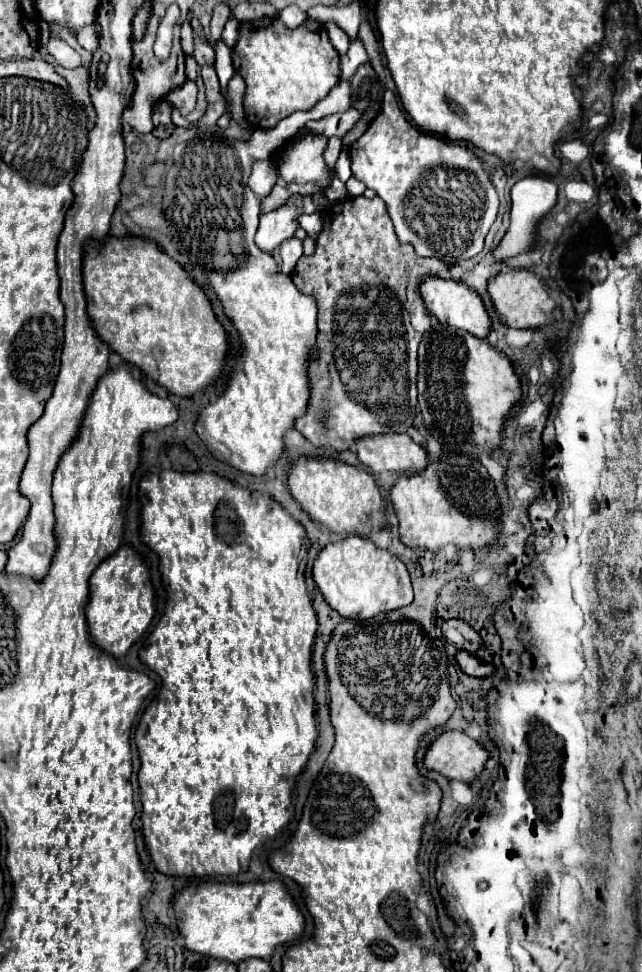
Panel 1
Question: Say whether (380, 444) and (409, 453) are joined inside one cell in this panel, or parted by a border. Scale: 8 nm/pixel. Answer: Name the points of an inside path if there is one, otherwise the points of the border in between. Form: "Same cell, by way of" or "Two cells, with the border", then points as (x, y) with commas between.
Same cell, by way of (395, 454)

